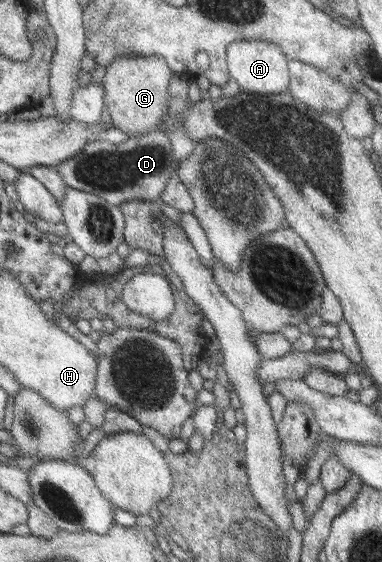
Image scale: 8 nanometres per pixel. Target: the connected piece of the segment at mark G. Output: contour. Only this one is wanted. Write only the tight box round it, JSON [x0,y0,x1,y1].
[103,55,172,138]

